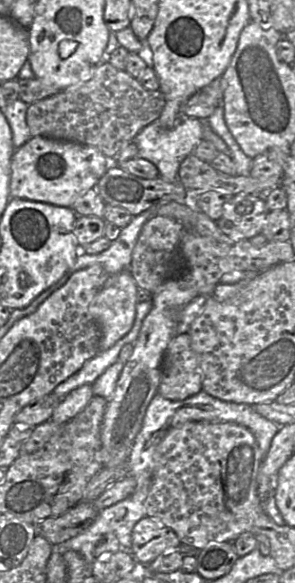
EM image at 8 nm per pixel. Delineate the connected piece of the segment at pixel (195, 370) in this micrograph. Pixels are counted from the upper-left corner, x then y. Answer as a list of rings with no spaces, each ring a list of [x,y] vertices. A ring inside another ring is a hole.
[[[187,332],[175,335],[163,356],[157,393],[171,401],[182,401],[200,391],[200,368],[190,336]]]

